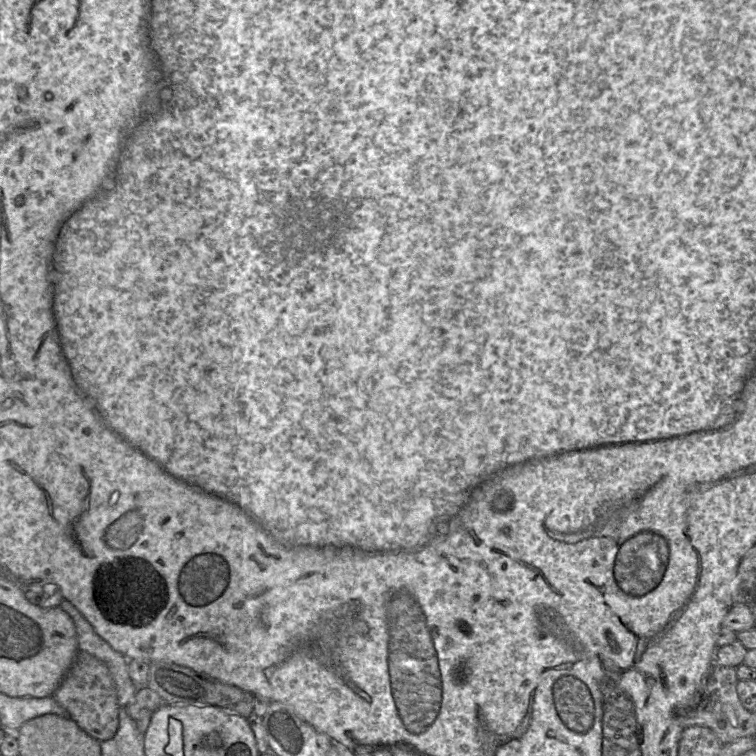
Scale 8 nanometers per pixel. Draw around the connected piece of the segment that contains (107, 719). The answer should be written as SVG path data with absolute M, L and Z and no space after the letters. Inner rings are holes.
M79 651L53 698L69 712L70 718L93 738L103 742L115 736L119 727L120 711L117 689L108 666L99 658Z

